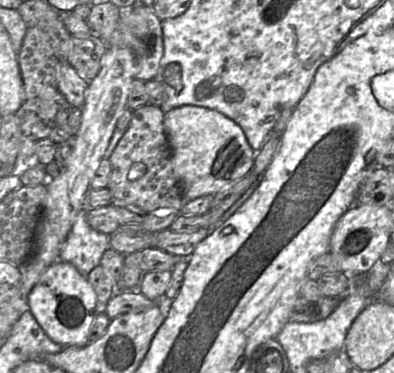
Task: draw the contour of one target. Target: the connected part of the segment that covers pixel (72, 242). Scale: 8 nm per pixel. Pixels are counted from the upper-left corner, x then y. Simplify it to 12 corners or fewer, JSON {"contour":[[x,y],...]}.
{"contour":[[87,208],[75,217],[60,260],[84,276],[100,265],[109,236],[94,230]]}

